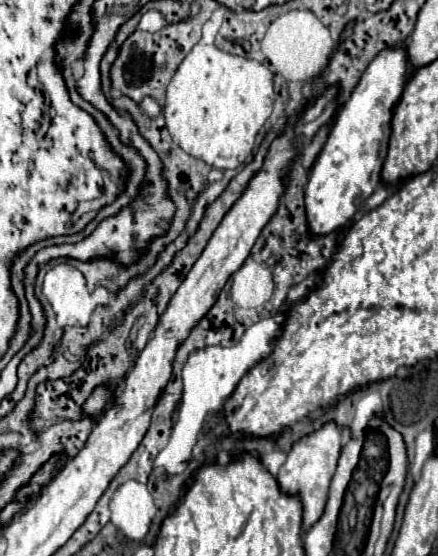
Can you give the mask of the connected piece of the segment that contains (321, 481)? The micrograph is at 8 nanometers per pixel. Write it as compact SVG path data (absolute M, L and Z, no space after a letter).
M329 422L311 436L305 436L299 442L295 442L291 452L287 454L287 462L279 470L279 490L287 496L297 496L303 504L303 530L311 528L315 520L319 520L319 516L323 514L323 504L327 502L329 484L341 456L341 448L341 430L333 422Z

